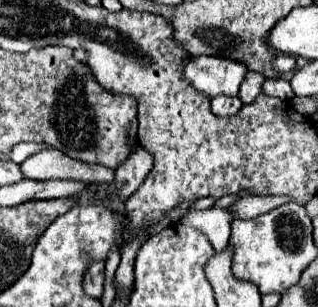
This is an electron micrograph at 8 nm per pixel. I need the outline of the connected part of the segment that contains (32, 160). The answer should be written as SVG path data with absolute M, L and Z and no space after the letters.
M43 149L21 163L21 171L27 179L77 179L85 183L113 183L115 169L105 165L93 165L65 157L57 149Z

